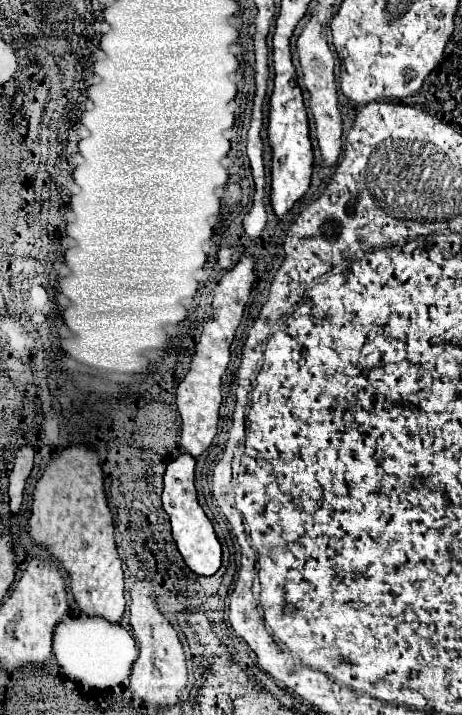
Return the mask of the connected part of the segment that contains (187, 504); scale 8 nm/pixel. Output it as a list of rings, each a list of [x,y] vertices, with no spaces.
[[[181,453],[177,459],[173,459],[167,465],[165,471],[165,487],[163,487],[163,509],[171,517],[171,529],[173,539],[177,543],[177,549],[181,551],[187,567],[197,575],[215,575],[221,567],[221,543],[215,535],[213,523],[207,519],[205,511],[201,509],[195,493],[195,457],[189,453]]]

